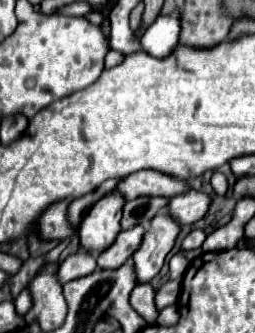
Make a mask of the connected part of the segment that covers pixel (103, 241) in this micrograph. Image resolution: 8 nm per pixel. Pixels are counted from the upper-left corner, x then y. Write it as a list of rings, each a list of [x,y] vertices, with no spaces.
[[[113,190],[89,208],[89,212],[79,224],[81,250],[103,252],[105,248],[109,248],[109,244],[113,244],[121,230],[119,222],[123,204],[125,198],[121,198],[121,192]]]

